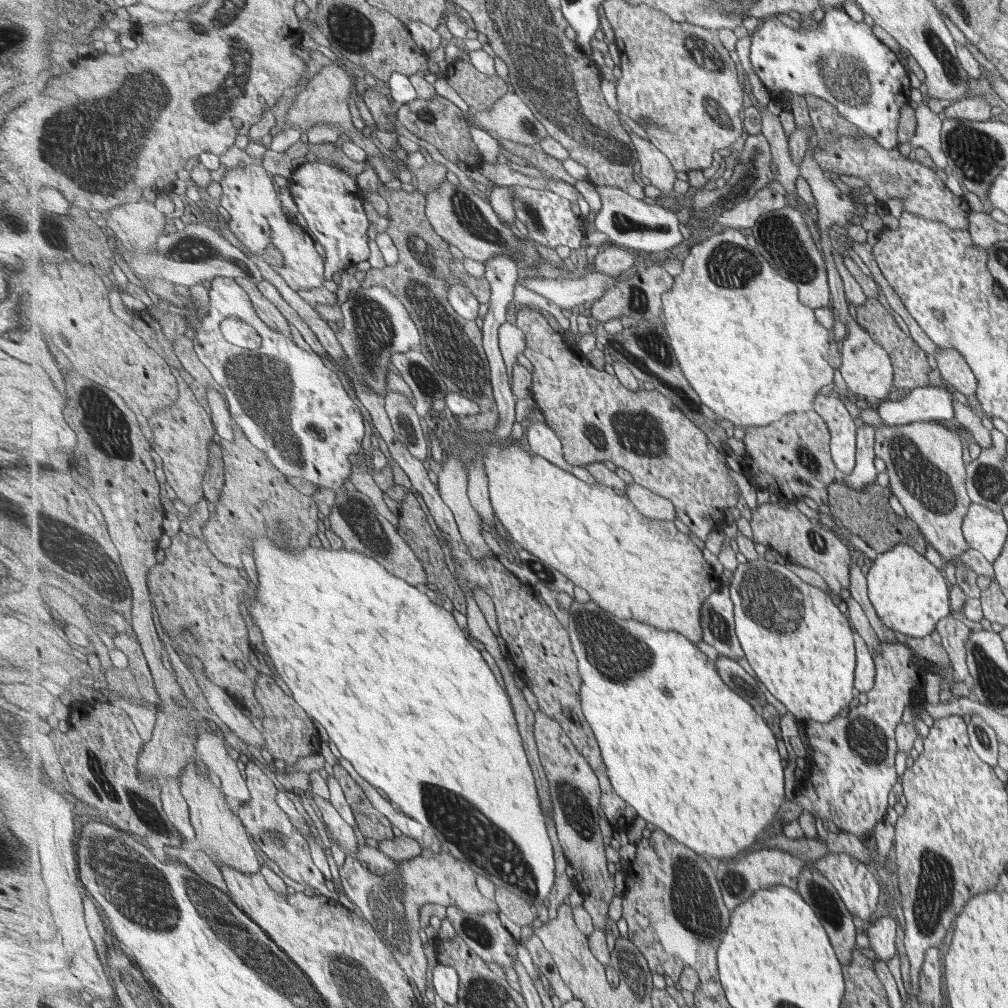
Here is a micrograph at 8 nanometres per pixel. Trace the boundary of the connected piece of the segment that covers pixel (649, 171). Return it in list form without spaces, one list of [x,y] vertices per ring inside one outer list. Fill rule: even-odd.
[[[634,132],[628,133],[628,136],[639,152],[642,174],[660,188],[664,195],[675,195],[674,184],[678,180],[678,170],[673,160],[644,136]]]

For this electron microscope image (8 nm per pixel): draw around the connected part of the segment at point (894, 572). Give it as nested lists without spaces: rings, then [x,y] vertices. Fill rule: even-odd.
[[[897,543],[892,549],[877,554],[868,580],[875,612],[890,630],[922,638],[936,630],[936,623],[950,614],[947,580],[940,569],[906,543]]]

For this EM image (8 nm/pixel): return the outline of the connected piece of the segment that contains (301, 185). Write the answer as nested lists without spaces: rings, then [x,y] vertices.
[[[317,160],[296,166],[290,178],[294,203],[305,217],[310,234],[326,250],[327,280],[334,280],[336,272],[346,271],[348,266],[370,258],[370,218],[364,208],[364,196],[359,181],[354,180],[342,168],[330,162]]]

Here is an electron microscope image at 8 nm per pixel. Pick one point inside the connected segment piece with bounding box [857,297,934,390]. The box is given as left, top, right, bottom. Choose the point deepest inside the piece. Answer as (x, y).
(912, 364)

